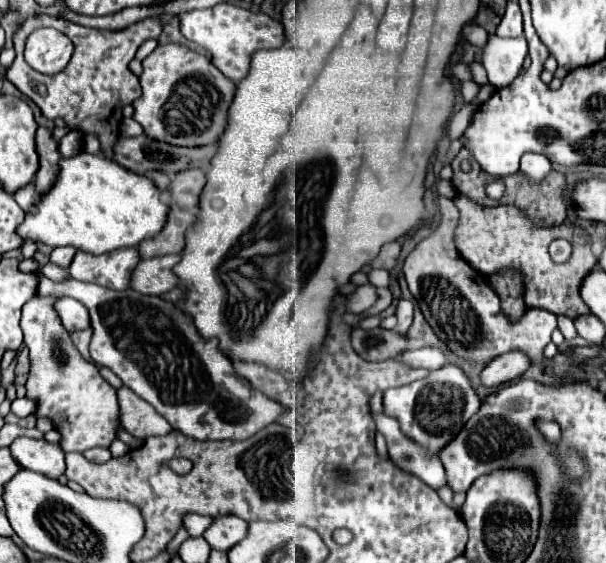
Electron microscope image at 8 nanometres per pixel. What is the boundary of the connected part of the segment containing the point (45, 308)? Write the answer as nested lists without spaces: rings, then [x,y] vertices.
[[[36,297],[22,307],[20,327],[24,331],[24,345],[30,349],[30,373],[26,381],[26,397],[36,403],[34,415],[52,419],[60,433],[60,447],[64,451],[84,451],[90,447],[108,447],[116,437],[118,399],[116,389],[104,381],[98,367],[86,361],[76,349],[70,331],[58,321],[54,301],[60,297]]]

